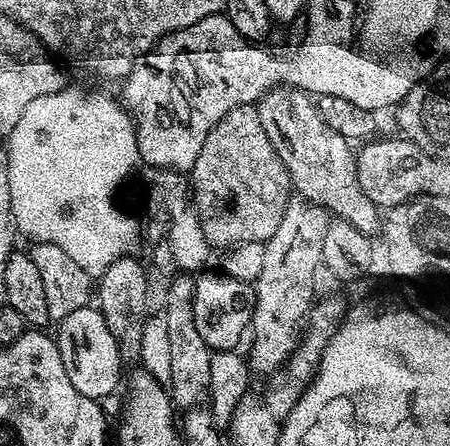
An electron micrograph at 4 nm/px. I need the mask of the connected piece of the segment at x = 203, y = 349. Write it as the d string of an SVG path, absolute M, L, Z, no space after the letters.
M185 272L178 273L176 276L178 278L169 286L169 303L163 309L171 342L171 378L167 383L167 389L174 407L178 411L188 412L200 407L206 401L213 354L209 345L203 340L203 336L199 336L195 328L192 304L194 279Z

